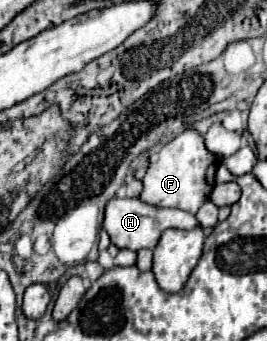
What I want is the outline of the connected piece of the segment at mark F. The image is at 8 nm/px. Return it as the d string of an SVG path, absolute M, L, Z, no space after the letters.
M188 129L160 147L158 159L148 167L146 177L142 179L144 191L140 199L154 207L176 207L188 213L196 213L204 205L214 187L216 167L218 167L216 155L208 153L204 137L194 129Z

